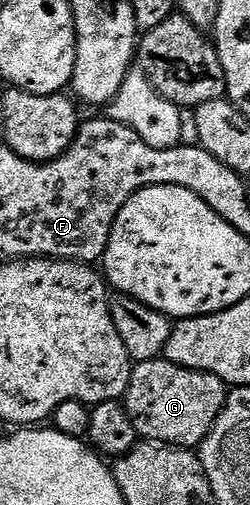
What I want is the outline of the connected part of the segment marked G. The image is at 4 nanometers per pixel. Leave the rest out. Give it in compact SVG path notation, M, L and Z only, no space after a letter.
M140 360L131 367L130 385L124 397L128 410L128 418L132 418L132 426L139 437L146 442L169 444L176 448L197 449L208 433L214 429L218 415L226 406L228 386L216 374L208 374L200 370L188 370L184 366L176 366L171 360Z

